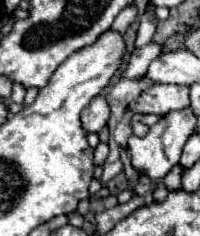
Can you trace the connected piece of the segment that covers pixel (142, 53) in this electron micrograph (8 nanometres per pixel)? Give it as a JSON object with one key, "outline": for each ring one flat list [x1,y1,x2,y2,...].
{"outline":[[148,42,146,46,134,48,128,66,122,70,122,78,140,78,146,74,146,66,164,50,164,42]]}

